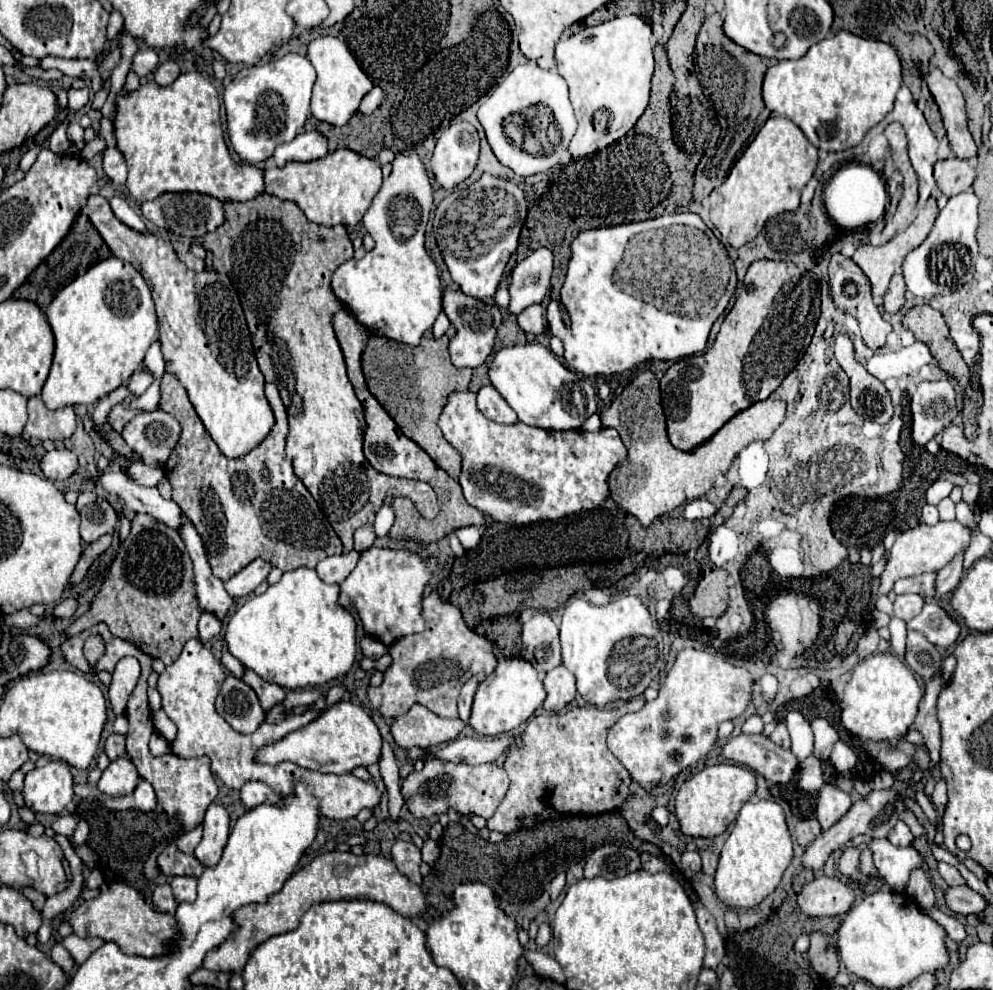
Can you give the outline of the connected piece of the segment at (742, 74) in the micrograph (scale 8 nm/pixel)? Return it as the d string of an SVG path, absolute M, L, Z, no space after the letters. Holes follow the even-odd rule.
M710 14L706 22L700 28L700 34L696 38L696 74L700 78L700 84L706 92L706 96L712 100L714 110L718 114L718 122L722 126L722 142L716 150L716 156L710 158L704 166L698 166L696 176L694 176L694 200L700 202L704 196L708 196L716 186L720 186L728 172L730 166L736 162L736 156L744 142L752 136L754 132L754 122L758 114L764 110L764 100L762 100L762 80L764 74L770 66L768 58L756 56L736 42L732 42L724 30L722 30L722 18L720 14ZM714 162L718 166L714 166ZM724 162L724 168L720 164Z

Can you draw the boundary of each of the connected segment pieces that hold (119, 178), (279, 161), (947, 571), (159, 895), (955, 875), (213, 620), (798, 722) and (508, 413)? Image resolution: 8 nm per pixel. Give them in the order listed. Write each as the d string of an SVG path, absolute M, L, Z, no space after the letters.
M106 148L102 158L104 158L106 176L116 184L124 184L126 182L126 160L120 154L120 150L118 148Z
M302 132L292 142L280 144L274 152L276 166L284 166L288 162L312 162L324 158L328 154L328 140L320 132Z
M958 554L950 564L946 564L940 572L938 572L938 590L940 590L940 596L952 592L960 578L962 578L962 558L964 554Z
M168 884L158 886L154 890L154 906L164 914L172 914L176 910L176 902L174 902L174 896L172 896L172 890Z
M938 862L938 874L948 882L948 886L962 886L962 884L966 884L964 878L960 876L960 872L954 866L946 864L946 862Z
M202 612L200 624L198 624L198 640L200 640L200 642L212 640L212 638L220 632L220 628L222 628L222 624L220 624L220 620L218 620L214 614Z
M790 711L784 724L792 738L792 752L800 762L804 762L814 754L814 732L810 728L810 722L799 711Z
M484 386L478 390L478 410L500 424L514 424L518 422L516 412L508 406L508 402L500 396L500 392L494 386Z

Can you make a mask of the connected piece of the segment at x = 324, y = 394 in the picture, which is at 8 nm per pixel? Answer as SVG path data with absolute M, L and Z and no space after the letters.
M260 194L248 202L224 202L224 218L224 224L220 224L214 232L196 240L204 248L212 250L216 272L228 274L240 296L258 366L266 382L274 382L278 386L288 412L290 434L286 440L286 456L292 458L294 474L308 488L340 536L344 552L352 550L352 536L356 528L374 522L374 516L386 496L408 498L416 504L420 516L436 518L438 502L430 484L422 480L386 476L374 470L362 452L366 430L364 408L346 376L344 356L332 330L332 316L342 308L342 302L332 294L330 280L334 270L354 256L352 240L346 228L342 224L332 228L312 224L294 202L286 202L270 194Z

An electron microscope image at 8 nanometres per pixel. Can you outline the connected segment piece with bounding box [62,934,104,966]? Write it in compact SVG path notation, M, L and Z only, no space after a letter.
M70 934L62 940L62 944L72 954L74 962L80 966L96 948L100 948L104 944L104 940L102 938L80 938L76 934Z

